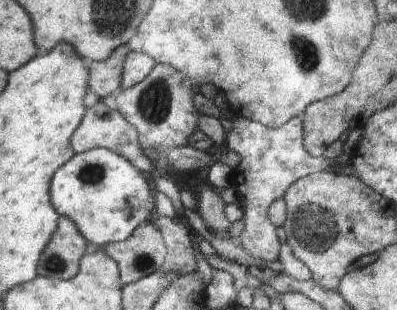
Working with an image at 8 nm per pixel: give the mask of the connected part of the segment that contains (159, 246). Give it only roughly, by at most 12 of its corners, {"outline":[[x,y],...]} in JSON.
{"outline":[[150,221],[102,245],[124,284],[163,266],[162,233]]}

